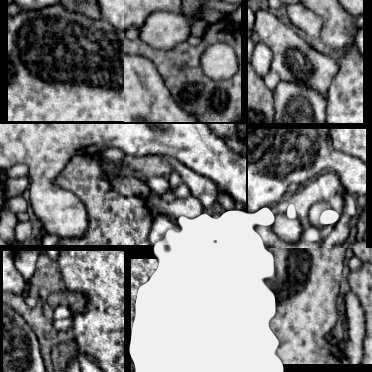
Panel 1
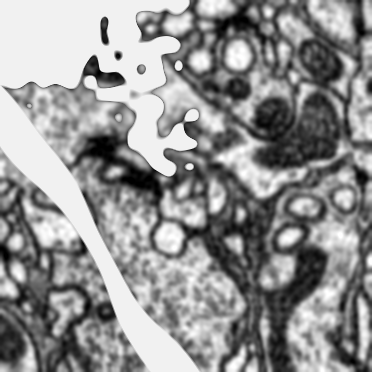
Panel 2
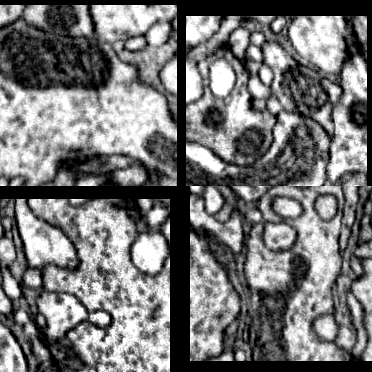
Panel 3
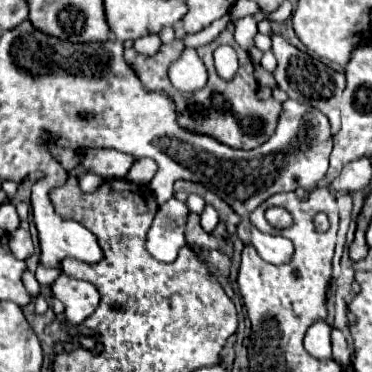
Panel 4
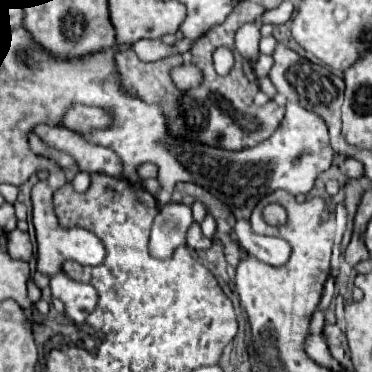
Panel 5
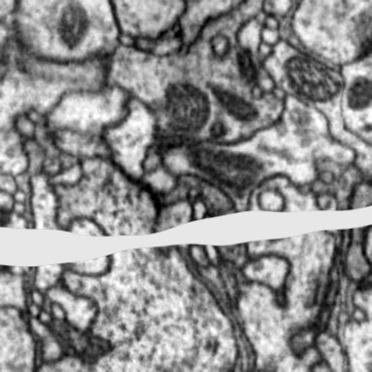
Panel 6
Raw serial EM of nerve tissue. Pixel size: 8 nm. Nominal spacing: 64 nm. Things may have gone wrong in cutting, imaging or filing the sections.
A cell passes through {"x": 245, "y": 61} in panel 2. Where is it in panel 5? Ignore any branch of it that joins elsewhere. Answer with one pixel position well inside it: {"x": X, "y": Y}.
{"x": 223, "y": 60}

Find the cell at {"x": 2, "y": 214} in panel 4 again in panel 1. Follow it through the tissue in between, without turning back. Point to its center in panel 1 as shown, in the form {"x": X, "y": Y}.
{"x": 8, "y": 221}

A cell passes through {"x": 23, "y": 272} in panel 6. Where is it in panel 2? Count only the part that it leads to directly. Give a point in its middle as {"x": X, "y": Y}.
{"x": 16, "y": 243}

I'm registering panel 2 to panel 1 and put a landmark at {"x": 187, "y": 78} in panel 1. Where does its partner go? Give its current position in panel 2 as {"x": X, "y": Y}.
{"x": 207, "y": 70}

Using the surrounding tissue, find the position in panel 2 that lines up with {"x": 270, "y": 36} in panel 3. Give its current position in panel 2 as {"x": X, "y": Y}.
{"x": 285, "y": 13}

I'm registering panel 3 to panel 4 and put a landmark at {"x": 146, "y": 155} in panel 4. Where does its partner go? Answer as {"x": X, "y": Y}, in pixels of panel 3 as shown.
{"x": 136, "y": 159}

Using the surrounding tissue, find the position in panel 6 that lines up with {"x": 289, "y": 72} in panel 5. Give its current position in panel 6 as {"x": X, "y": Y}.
{"x": 288, "y": 62}

